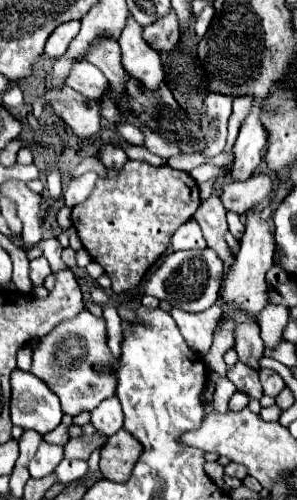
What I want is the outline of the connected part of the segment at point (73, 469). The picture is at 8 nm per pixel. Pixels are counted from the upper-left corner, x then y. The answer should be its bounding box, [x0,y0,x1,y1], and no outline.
[55,459,87,483]

